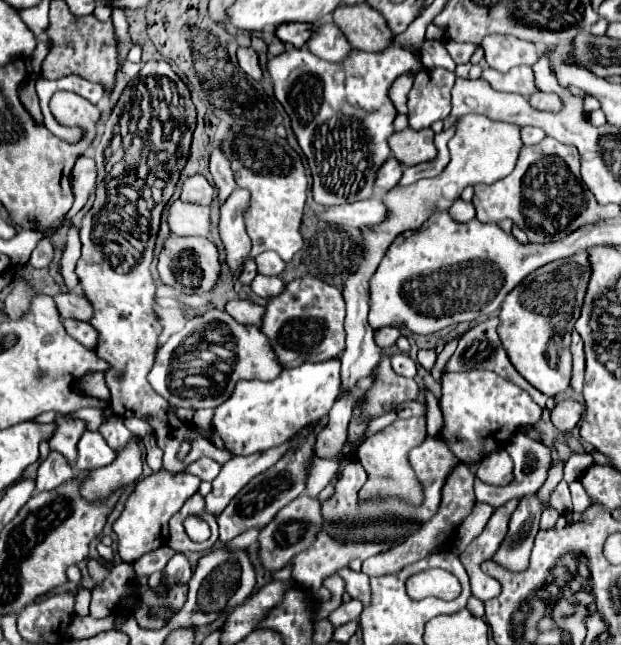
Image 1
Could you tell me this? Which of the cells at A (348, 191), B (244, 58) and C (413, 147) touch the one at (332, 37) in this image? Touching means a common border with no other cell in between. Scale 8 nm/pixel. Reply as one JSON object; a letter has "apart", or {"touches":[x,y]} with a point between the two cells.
{"A":{"touches":[326,59]},"B":"apart","C":"apart"}

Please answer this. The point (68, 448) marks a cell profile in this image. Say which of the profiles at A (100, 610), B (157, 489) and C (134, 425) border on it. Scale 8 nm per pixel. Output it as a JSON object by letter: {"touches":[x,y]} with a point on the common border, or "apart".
{"A":"apart","B":"apart","C":"apart"}

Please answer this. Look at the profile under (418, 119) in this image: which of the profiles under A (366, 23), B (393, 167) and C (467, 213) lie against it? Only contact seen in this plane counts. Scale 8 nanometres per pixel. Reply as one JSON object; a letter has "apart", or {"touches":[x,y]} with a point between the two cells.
{"A":"apart","B":"apart","C":"apart"}

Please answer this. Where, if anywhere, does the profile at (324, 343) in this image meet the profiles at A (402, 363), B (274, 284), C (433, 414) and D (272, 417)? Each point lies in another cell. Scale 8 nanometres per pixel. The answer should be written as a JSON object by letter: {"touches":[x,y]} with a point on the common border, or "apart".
{"A":"apart","B":{"touches":[279,294]},"C":"apart","D":{"touches":[311,361]}}

